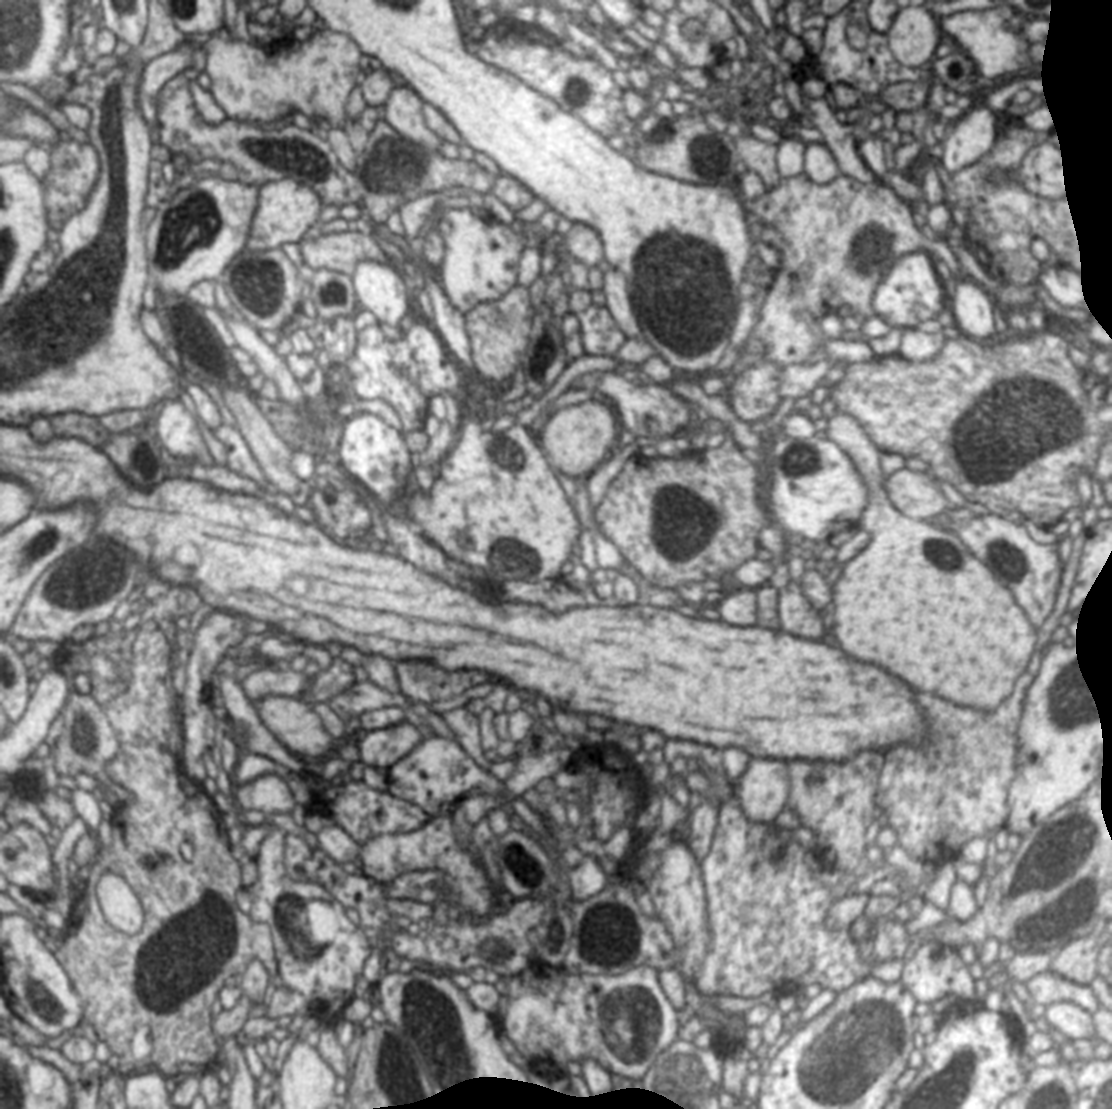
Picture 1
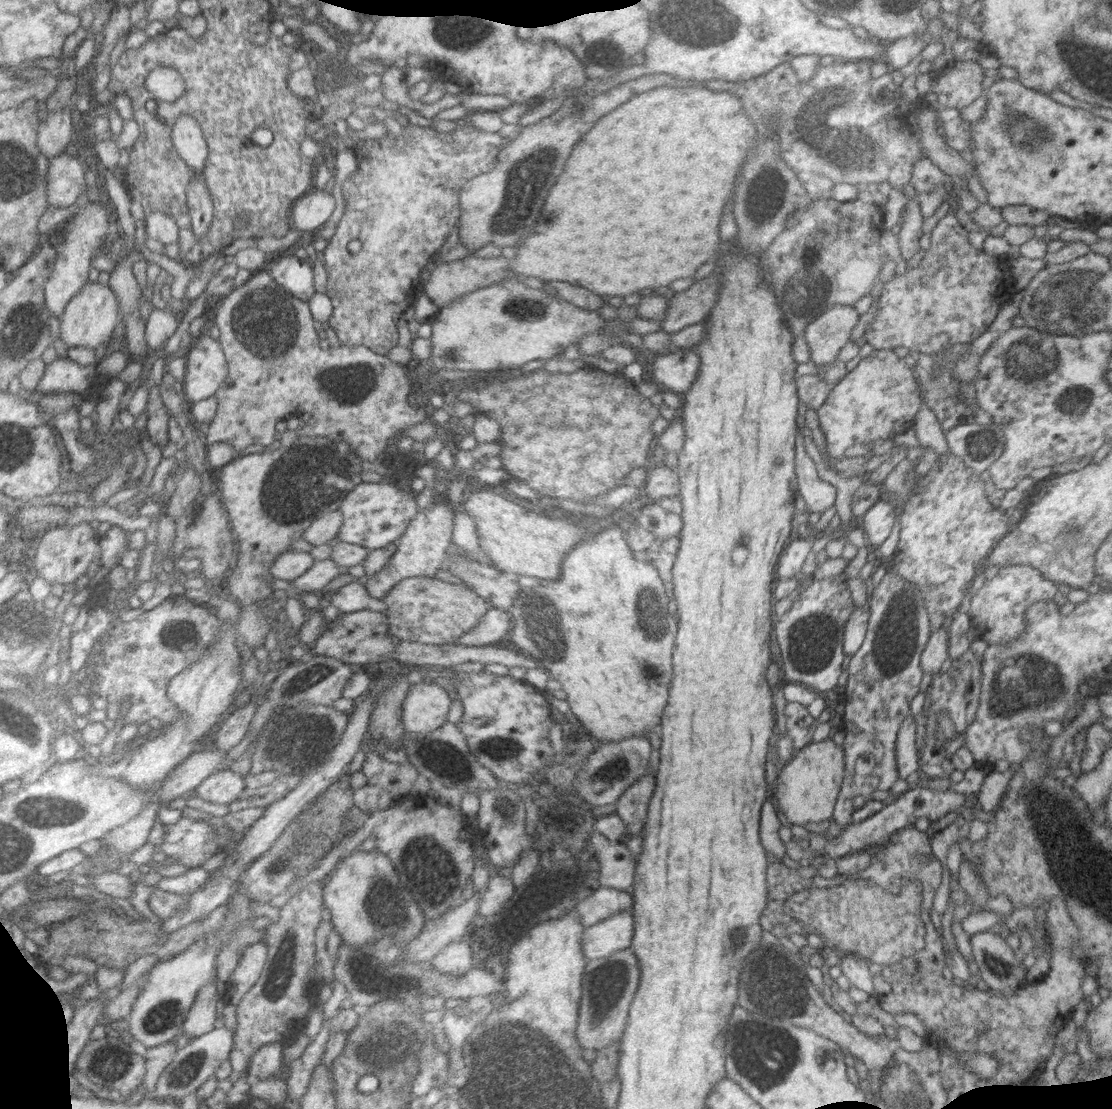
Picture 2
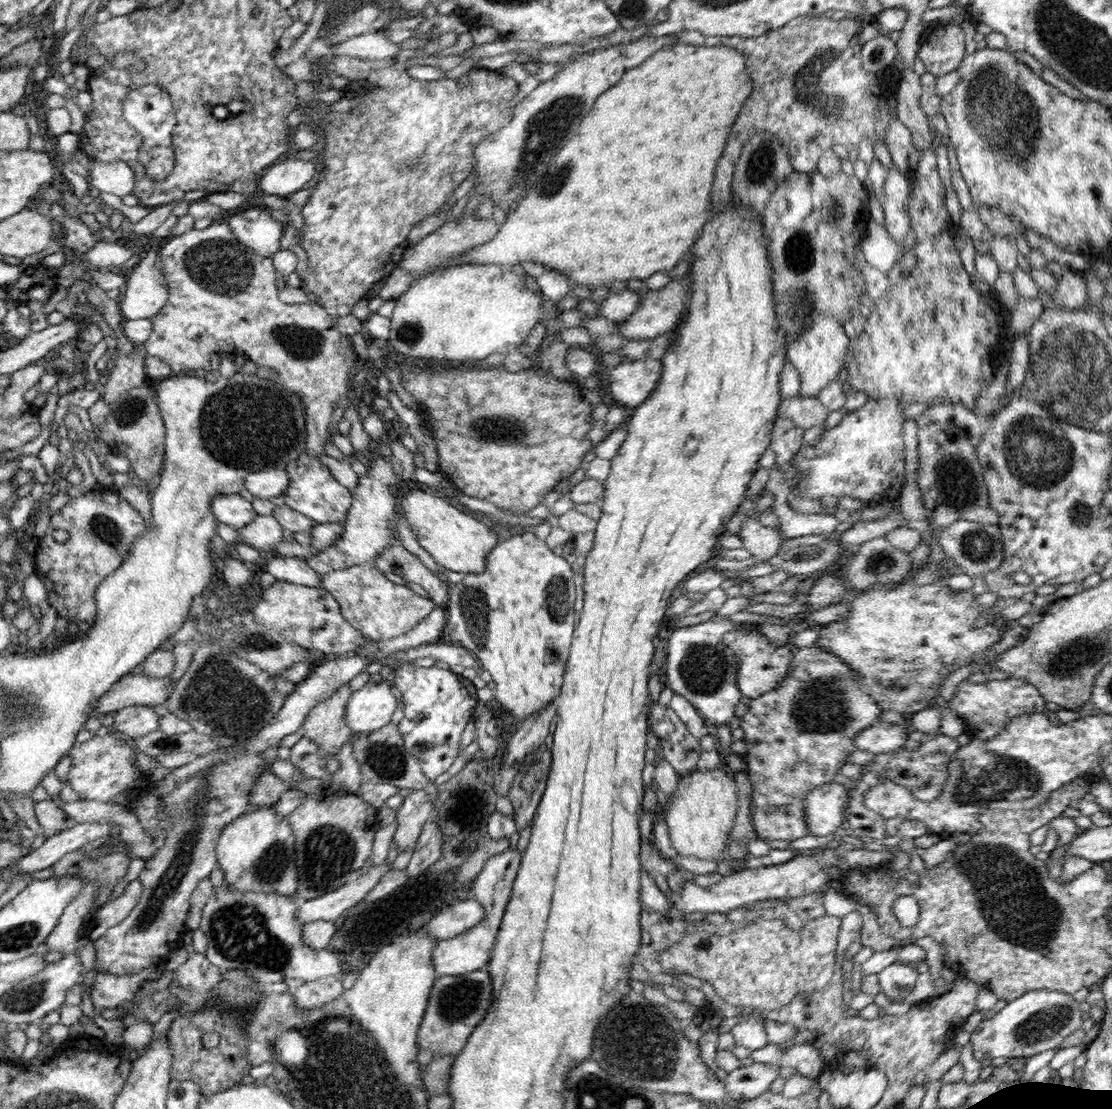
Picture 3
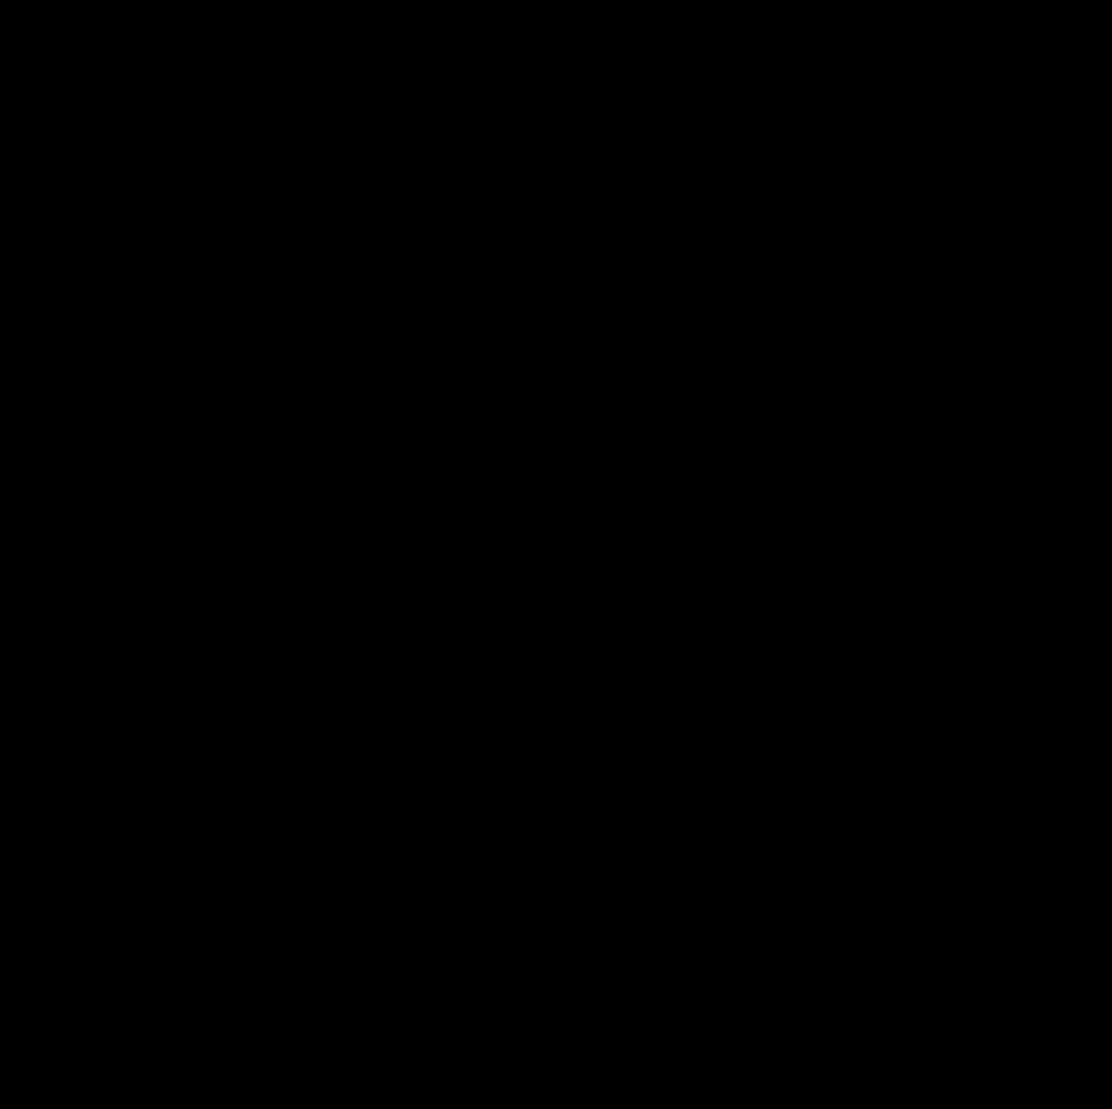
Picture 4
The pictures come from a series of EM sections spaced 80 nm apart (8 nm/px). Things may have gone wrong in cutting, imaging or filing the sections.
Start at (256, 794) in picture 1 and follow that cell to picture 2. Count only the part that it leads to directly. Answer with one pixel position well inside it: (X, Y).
(908, 760)

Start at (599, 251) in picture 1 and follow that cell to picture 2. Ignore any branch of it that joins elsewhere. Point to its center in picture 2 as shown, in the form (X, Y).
(290, 565)

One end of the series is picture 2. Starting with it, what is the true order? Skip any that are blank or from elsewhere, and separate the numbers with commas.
2, 3, 1

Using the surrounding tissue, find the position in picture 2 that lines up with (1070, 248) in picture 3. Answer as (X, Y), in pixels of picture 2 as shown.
(1083, 220)

